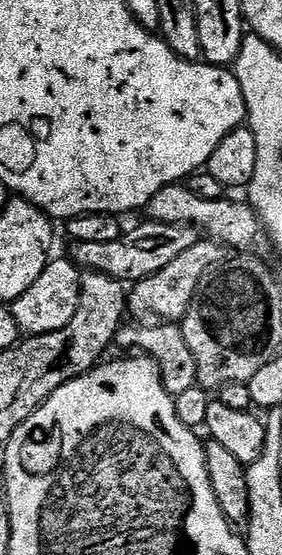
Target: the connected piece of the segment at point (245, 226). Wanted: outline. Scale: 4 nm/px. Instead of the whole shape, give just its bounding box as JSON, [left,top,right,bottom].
[146,183,262,249]

